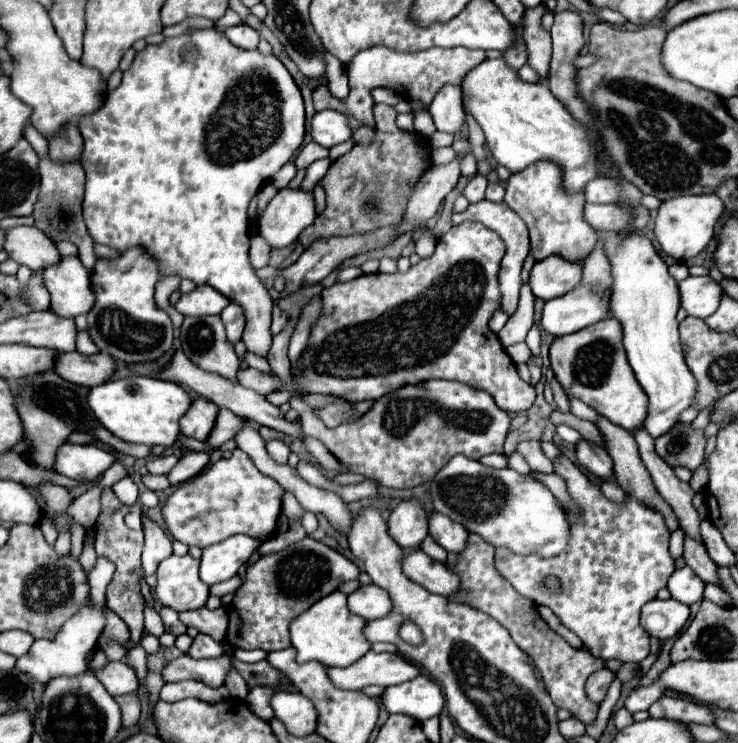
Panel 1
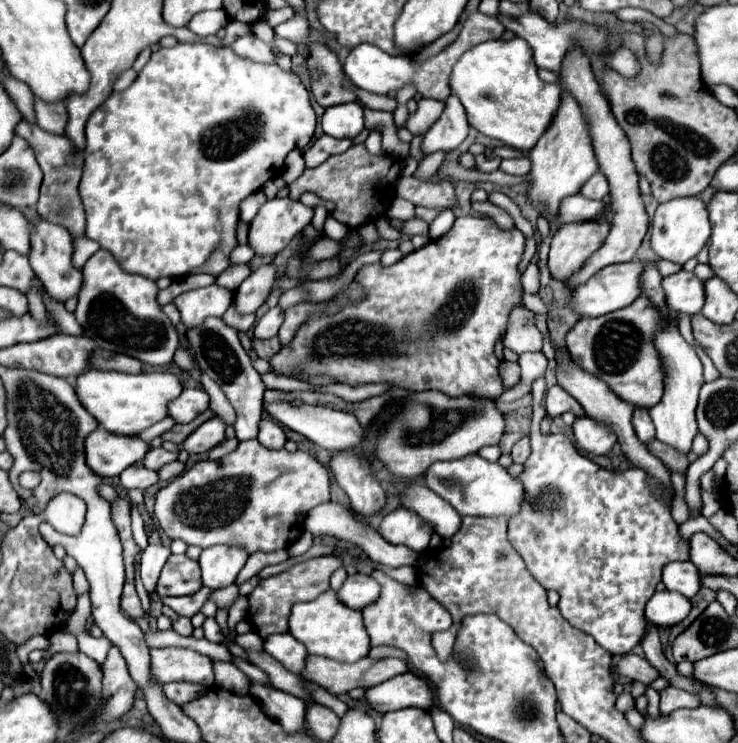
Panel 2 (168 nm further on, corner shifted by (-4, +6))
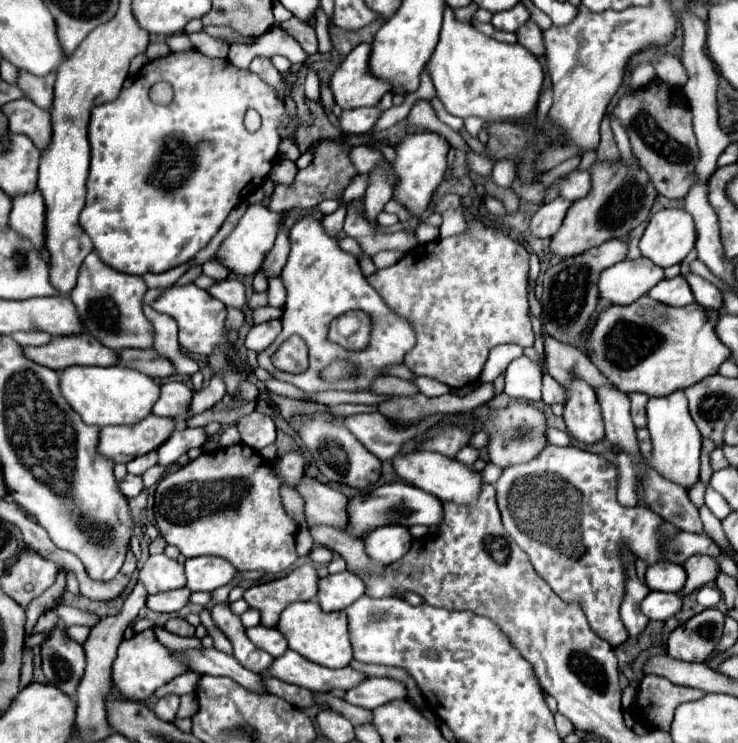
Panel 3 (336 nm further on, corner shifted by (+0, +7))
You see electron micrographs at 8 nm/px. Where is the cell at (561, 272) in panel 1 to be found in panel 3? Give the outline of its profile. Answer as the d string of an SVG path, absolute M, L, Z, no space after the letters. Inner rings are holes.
M596 161L590 167L592 191L574 201L566 211L562 227L552 237L550 249L560 257L574 257L592 247L600 247L610 239L622 239L650 215L650 209L658 197L648 173L626 167L622 161Z

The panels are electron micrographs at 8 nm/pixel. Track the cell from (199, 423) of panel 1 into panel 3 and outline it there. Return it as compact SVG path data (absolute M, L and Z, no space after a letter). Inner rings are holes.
M178 381L160 385L160 399L154 403L152 413L158 417L176 417L192 401L192 391Z

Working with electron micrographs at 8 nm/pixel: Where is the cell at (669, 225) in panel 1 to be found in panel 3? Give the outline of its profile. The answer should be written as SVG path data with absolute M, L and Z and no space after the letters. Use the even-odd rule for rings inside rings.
M662 209L654 213L648 221L648 227L640 239L640 251L644 257L654 261L658 267L668 267L668 263L676 265L682 263L682 259L694 249L696 233L694 233L694 221L688 213L682 213L682 209Z

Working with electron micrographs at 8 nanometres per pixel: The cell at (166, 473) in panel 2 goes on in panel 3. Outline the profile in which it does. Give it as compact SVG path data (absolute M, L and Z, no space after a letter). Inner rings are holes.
M154 465L152 469L148 469L148 471L142 475L144 487L152 487L154 483L158 483L164 473L166 473L166 467L160 467L160 465Z

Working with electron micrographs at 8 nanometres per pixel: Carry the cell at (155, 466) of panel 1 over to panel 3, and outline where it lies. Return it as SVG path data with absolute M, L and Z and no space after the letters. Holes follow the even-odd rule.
M156 451L132 459L132 461L128 463L128 473L132 473L132 475L142 475L142 473L144 473L146 469L150 469L152 465L156 465Z

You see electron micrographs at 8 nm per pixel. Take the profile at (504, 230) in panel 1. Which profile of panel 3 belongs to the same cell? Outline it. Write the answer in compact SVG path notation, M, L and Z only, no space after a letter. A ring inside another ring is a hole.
M500 345L500 347L494 347L490 351L486 367L484 367L482 375L480 375L480 381L482 383L492 383L496 377L502 375L502 371L508 367L508 363L518 359L520 355L522 355L522 347L518 347L518 345Z

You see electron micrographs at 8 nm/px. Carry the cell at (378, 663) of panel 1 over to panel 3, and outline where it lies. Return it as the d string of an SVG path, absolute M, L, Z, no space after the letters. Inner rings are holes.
M288 649L284 655L276 657L272 665L260 673L260 677L276 677L284 683L292 683L310 691L328 691L328 689L352 689L360 681L366 679L366 675L354 671L352 667L344 669L328 669L320 667L302 655Z

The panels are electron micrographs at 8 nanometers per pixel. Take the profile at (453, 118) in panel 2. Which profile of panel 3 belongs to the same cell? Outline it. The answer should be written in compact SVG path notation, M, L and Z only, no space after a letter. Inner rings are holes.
M424 131L424 133L412 133L402 137L400 143L394 143L394 151L396 151L396 159L392 163L392 169L394 169L396 185L392 199L400 203L408 213L420 217L428 209L438 185L444 181L448 169L446 155L450 151L450 145L442 135Z

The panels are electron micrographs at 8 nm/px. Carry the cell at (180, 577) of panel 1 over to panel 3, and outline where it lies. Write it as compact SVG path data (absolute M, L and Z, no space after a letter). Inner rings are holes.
M150 555L138 573L138 581L148 593L162 593L170 589L180 589L184 581L184 565L162 555Z

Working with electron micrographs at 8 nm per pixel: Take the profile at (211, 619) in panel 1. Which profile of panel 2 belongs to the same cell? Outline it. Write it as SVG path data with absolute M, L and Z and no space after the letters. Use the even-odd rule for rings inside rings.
M202 586L194 596L184 596L184 598L162 598L162 602L164 602L166 606L170 606L176 614L192 618L194 614L198 614L198 612L202 610L202 606L204 606L204 602L210 598L210 594L212 594L212 590L206 588L206 586Z

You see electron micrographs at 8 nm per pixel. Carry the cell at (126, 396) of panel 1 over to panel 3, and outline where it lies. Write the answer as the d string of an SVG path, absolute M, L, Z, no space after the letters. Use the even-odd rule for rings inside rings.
M72 365L68 369L58 371L60 377L60 393L68 401L68 405L82 417L86 425L136 425L144 419L144 415L152 413L152 405L160 395L158 383L136 371L122 365L114 367L78 367Z

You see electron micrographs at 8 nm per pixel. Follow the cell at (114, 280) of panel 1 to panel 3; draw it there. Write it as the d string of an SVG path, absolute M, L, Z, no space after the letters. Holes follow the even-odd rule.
M92 251L80 267L78 285L70 297L80 313L80 319L84 321L86 333L96 337L100 343L108 345L114 351L126 347L148 349L152 347L152 325L148 325L142 313L142 297L146 289L146 283L138 275L126 275L104 265L98 253Z

